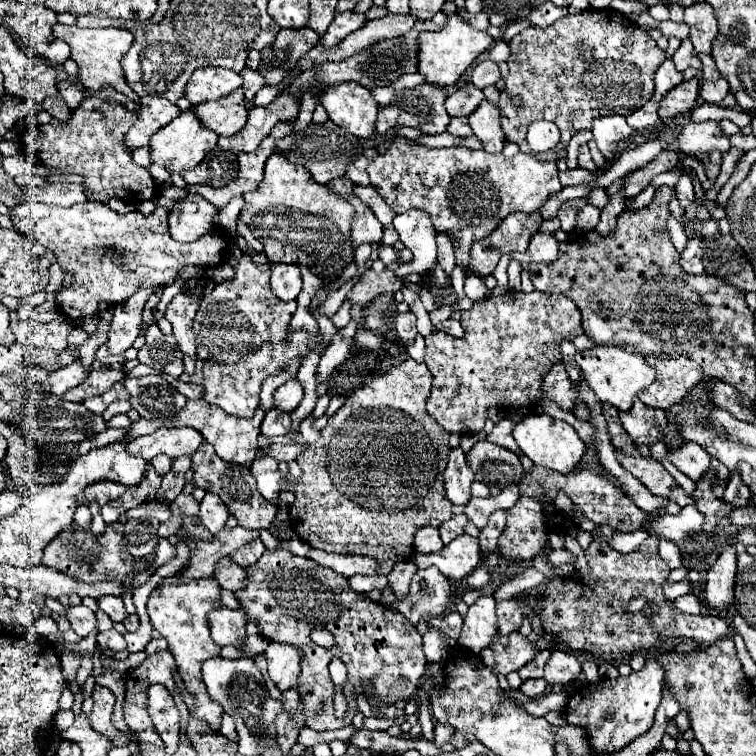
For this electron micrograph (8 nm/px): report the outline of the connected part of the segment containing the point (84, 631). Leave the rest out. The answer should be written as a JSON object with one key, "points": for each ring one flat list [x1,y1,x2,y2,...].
{"points":[[84,605,66,607,66,613,68,613,70,627,72,627,80,637,88,637,88,635,96,629,96,625,98,625,94,611,90,611,90,609,84,607]]}

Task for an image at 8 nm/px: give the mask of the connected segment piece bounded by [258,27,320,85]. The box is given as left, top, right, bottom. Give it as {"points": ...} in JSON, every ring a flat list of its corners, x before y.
{"points":[[310,27,282,29,276,35,276,41,270,47,262,49,262,63,258,71,264,75,266,83,280,83,280,73,296,67,302,55,306,55,306,51,318,45,318,39,320,37,310,31]]}

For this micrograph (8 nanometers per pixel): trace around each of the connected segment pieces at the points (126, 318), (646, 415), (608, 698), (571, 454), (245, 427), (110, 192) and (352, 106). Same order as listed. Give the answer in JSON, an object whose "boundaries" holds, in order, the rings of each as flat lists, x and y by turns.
{"boundaries":[[[152,285,142,291,136,291,126,303,116,305,114,309,114,319,112,319,112,331,108,335,108,349,110,353,124,353,126,349,132,347,132,343,138,337,140,325,142,325,142,309,144,303,152,293,156,293,162,285]],[[640,399,634,401,630,411,620,411,620,423,626,433,638,445,650,445,660,439,660,431,666,427,666,413,662,409,650,409]],[[650,653,644,669,632,671,628,677,602,679,578,687,566,705,566,719,570,725,586,729,592,749,598,753,612,753,626,747,636,737,644,735,654,725,654,711,660,705,664,687,664,667,658,663,658,653]],[[528,415,528,417,524,417,514,427,514,439,516,439,518,447,522,449,522,453,534,461,534,465,554,469,554,471,564,473,564,475,574,471,574,467,582,461,582,457,586,453,586,445,578,437,574,427,568,425,566,421,550,419,548,415]],[[188,401,186,411,180,411,174,415,174,423,178,427,194,427,198,429,204,439,214,445,216,455,224,459,226,463,238,463,238,465,250,465,250,459,256,457,256,447,258,447,258,435,260,435,260,423,264,419,264,411,258,409,252,419,242,419,234,415,226,415,220,407,214,407,206,401]],[[88,97,80,103,78,111,72,113,68,121,52,121,48,125,36,127,38,159,48,167,64,169,66,173,76,173,84,177,84,187,92,201,106,203,110,197,124,201,146,201,154,199,158,185,154,183,150,171,132,161,132,151,122,147,122,137,134,125,138,113,128,111,118,103,108,103,98,97]],[[340,83,322,95,322,105,328,117,348,133,368,139,374,135,378,103,360,83]]]}

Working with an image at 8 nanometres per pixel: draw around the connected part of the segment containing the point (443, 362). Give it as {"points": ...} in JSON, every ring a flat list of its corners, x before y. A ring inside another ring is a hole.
{"points":[[506,291,504,295,486,297,476,301,470,311,462,311,460,322,465,330,462,339,450,337,442,331,426,337,426,365,432,373,432,393,426,409,442,429,456,435,480,433,488,419,490,407,508,411,538,403,538,399,542,399,542,379,546,377,546,371,550,371,552,363,562,357,560,343,584,333,578,307,564,295,542,291]]}

